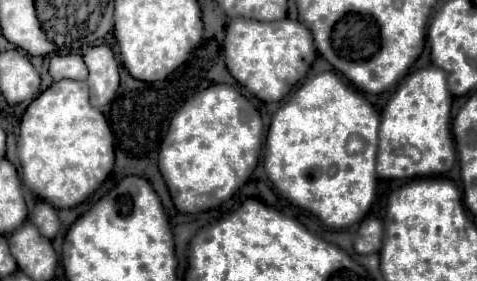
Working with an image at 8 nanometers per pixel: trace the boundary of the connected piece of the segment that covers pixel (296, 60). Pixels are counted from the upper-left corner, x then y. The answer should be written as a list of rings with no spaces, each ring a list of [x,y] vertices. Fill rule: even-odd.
[[[248,18],[230,20],[224,36],[224,54],[226,68],[230,70],[232,78],[262,102],[282,100],[304,78],[318,57],[312,32],[302,22],[290,18],[278,22],[260,22]]]

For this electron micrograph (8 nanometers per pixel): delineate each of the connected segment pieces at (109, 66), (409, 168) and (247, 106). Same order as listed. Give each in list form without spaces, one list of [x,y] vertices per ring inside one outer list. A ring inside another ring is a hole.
[[[92,46],[84,54],[84,62],[90,72],[86,80],[90,86],[90,104],[96,108],[106,106],[120,86],[118,62],[114,58],[114,52],[108,46]]]
[[[436,66],[420,68],[408,74],[398,90],[392,94],[384,109],[375,109],[380,116],[380,140],[376,170],[382,178],[420,178],[448,172],[454,166],[456,150],[450,132],[450,108],[452,94],[446,86],[446,72]],[[416,148],[418,158],[412,158],[408,150]]]
[[[212,84],[187,98],[170,120],[158,168],[180,212],[196,214],[226,202],[254,172],[262,146],[258,110],[230,84]]]

